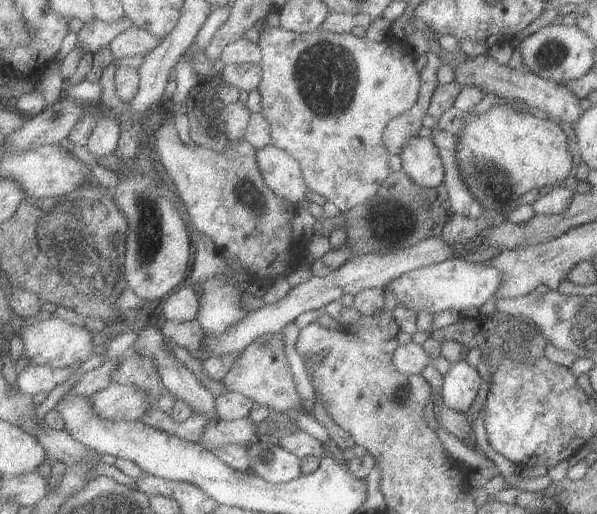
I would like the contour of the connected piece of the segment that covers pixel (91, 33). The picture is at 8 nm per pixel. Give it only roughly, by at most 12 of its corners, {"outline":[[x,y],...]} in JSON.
{"outline":[[102,20],[82,24],[79,39],[87,51],[107,48],[121,33],[133,26],[106,24]]}

